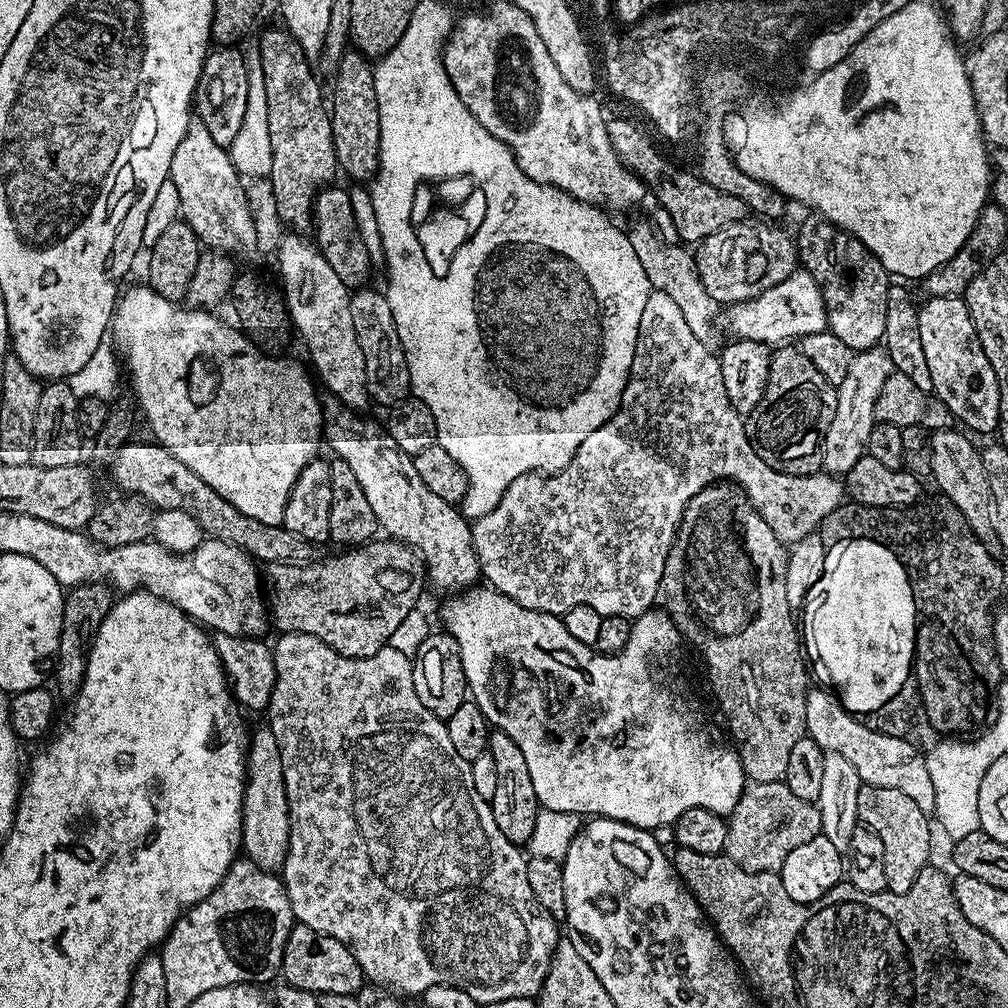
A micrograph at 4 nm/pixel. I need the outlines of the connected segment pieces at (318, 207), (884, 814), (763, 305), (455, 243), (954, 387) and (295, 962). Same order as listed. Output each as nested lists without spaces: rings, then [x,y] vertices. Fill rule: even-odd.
[[[329,186],[316,195],[316,205],[312,208],[314,217],[314,243],[320,253],[330,262],[334,274],[342,278],[349,290],[363,288],[369,283],[368,275],[374,268],[374,262],[366,250],[366,242],[362,242],[362,234],[358,234],[358,208],[352,205],[352,196],[344,188]]]
[[[864,784],[858,790],[858,814],[859,823],[882,838],[886,850],[887,891],[906,894],[906,890],[914,886],[914,878],[918,878],[920,871],[930,864],[932,828],[928,825],[929,813],[920,810],[917,803],[900,790]]]
[[[797,270],[778,286],[770,286],[755,300],[738,302],[727,309],[728,328],[733,337],[742,340],[762,342],[769,346],[780,346],[785,342],[796,342],[801,337],[818,334],[828,327],[826,306],[822,302],[822,292],[818,282],[806,271]]]
[[[444,172],[444,174],[446,176],[440,176],[440,178],[446,178],[450,182],[454,180],[454,176],[450,176],[450,174],[470,174],[464,178],[474,178],[474,192],[470,192],[472,198],[464,204],[460,214],[446,220],[438,212],[438,208],[434,204],[430,204],[430,194],[422,196],[422,186],[426,186],[426,182],[416,180],[416,183],[413,184],[412,200],[409,201],[408,210],[408,232],[412,232],[412,240],[416,240],[416,248],[420,248],[420,256],[424,256],[424,264],[428,264],[428,276],[432,276],[432,280],[448,280],[448,276],[452,276],[452,268],[456,268],[456,260],[460,260],[460,252],[464,252],[464,248],[468,248],[468,244],[472,244],[472,240],[476,240],[476,236],[480,236],[480,228],[484,228],[484,220],[488,220],[488,195],[483,184],[480,184],[480,180],[476,180],[476,176],[473,176],[472,172]]]
[[[928,296],[925,301],[918,308],[918,329],[933,379],[933,392],[969,433],[995,433],[1000,426],[998,378],[994,366],[990,366],[990,358],[986,358],[986,350],[982,350],[982,342],[978,342],[970,310],[958,296]]]
[[[293,923],[290,938],[286,938],[282,976],[287,983],[298,990],[326,994],[350,994],[356,996],[359,988],[366,984],[362,966],[354,954],[338,941],[316,933],[305,924]]]

